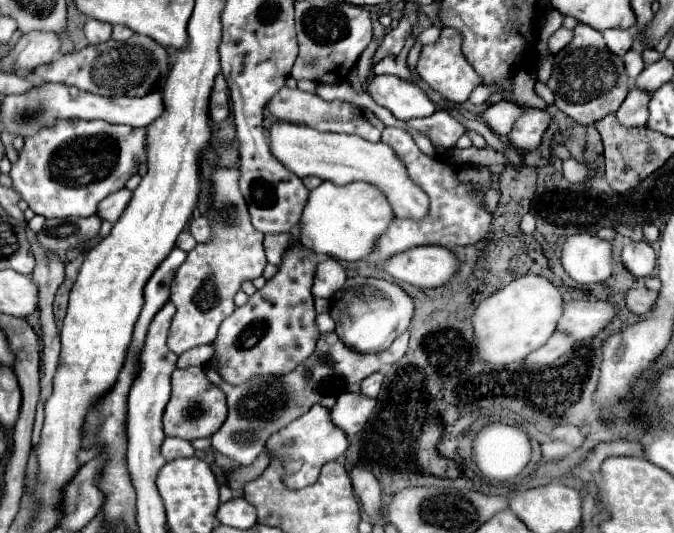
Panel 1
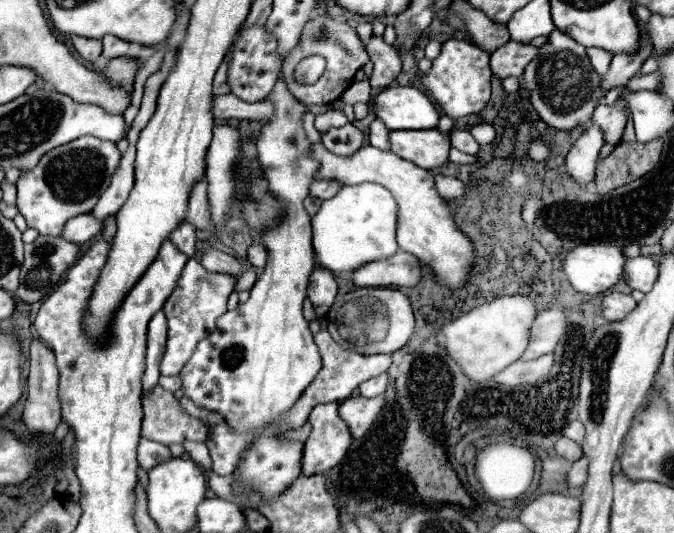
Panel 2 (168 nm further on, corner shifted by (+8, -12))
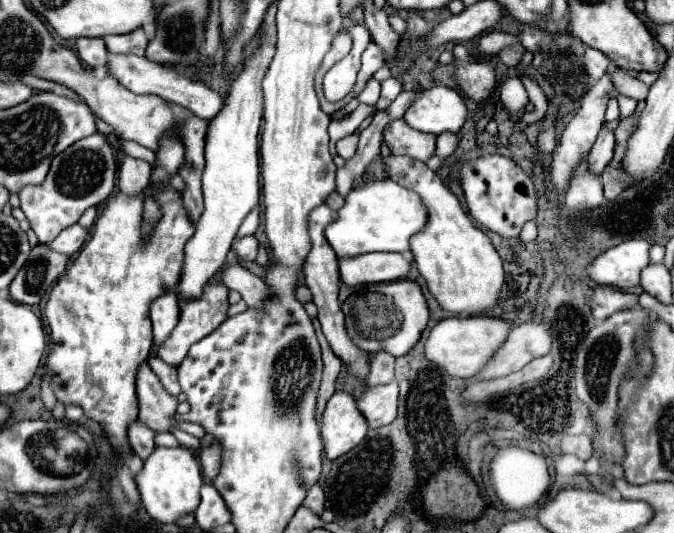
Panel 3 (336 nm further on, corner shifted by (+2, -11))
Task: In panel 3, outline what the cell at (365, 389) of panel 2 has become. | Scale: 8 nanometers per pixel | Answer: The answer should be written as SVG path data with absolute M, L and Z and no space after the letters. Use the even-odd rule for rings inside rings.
M386 351L372 353L370 357L372 357L372 367L370 367L368 387L376 387L378 383L394 381L394 357Z

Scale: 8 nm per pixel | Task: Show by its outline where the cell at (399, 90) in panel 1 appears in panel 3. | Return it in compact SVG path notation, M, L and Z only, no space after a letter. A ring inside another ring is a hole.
M430 87L404 113L410 127L440 135L444 131L458 133L468 117L464 97L450 87Z

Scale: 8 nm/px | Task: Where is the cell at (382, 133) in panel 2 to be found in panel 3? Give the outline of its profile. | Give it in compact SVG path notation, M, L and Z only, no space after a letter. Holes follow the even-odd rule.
M388 79L388 81L384 81L382 83L382 95L380 95L380 101L376 103L376 107L378 107L378 111L384 111L396 97L398 97L398 93L402 91L402 83L398 81L398 79Z

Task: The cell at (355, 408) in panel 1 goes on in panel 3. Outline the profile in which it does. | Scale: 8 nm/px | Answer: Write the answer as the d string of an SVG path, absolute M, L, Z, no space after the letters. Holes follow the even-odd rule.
M392 381L388 385L376 385L360 395L358 409L366 417L370 429L390 425L396 419L398 405L398 383Z

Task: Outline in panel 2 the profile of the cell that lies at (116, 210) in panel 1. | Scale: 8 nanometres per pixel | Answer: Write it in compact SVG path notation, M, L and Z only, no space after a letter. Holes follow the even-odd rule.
M80 214L72 220L68 220L66 228L64 228L64 236L66 240L72 240L76 244L84 244L92 238L98 238L102 234L106 226L106 220L100 220L92 214Z

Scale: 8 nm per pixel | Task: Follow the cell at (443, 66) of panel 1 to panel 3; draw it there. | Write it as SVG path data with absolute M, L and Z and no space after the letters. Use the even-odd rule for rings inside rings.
M464 45L454 47L456 57L456 81L464 89L468 99L484 101L494 89L494 67L488 61L472 57Z

